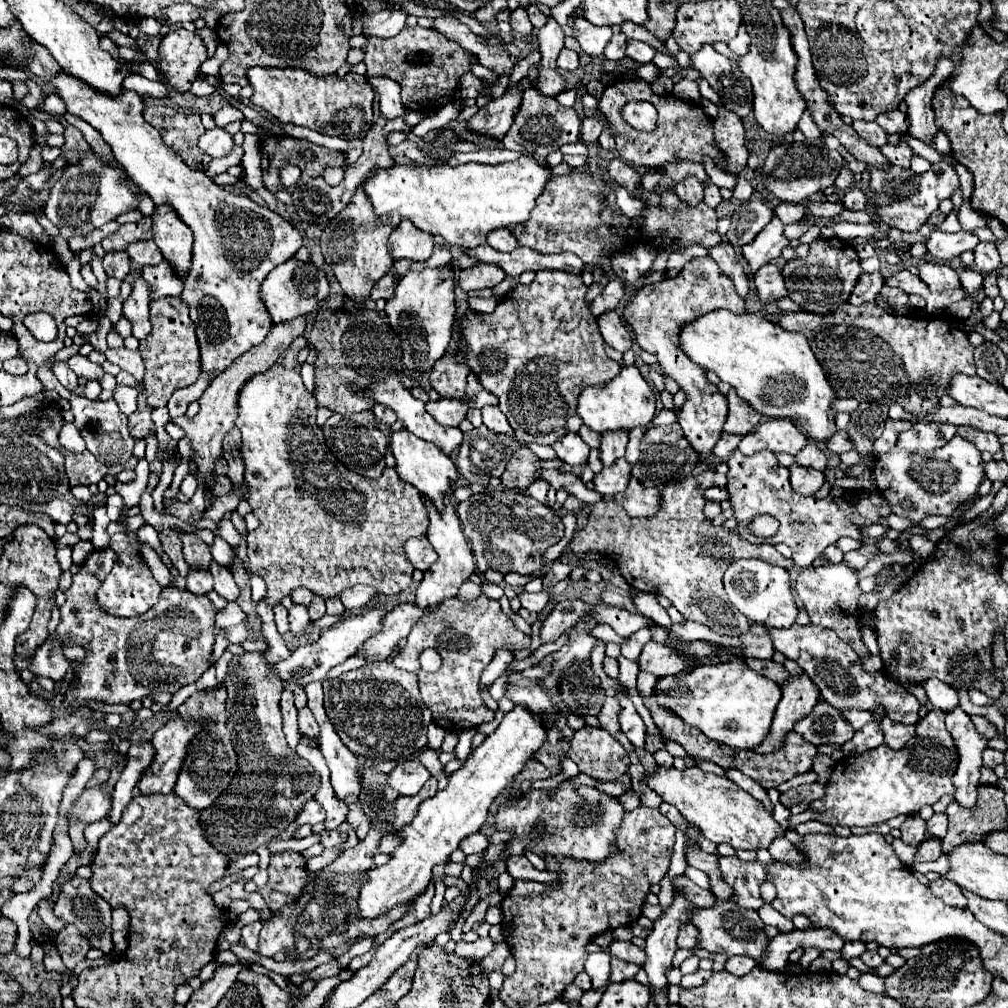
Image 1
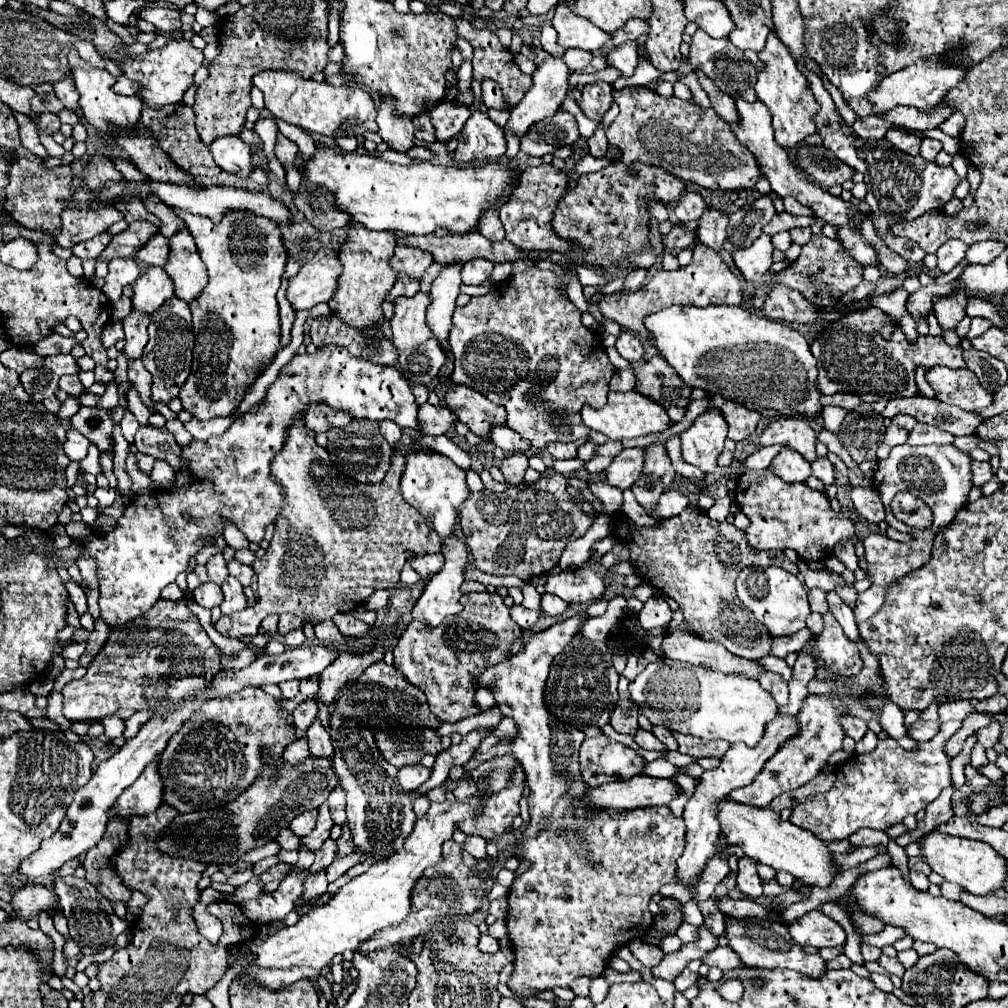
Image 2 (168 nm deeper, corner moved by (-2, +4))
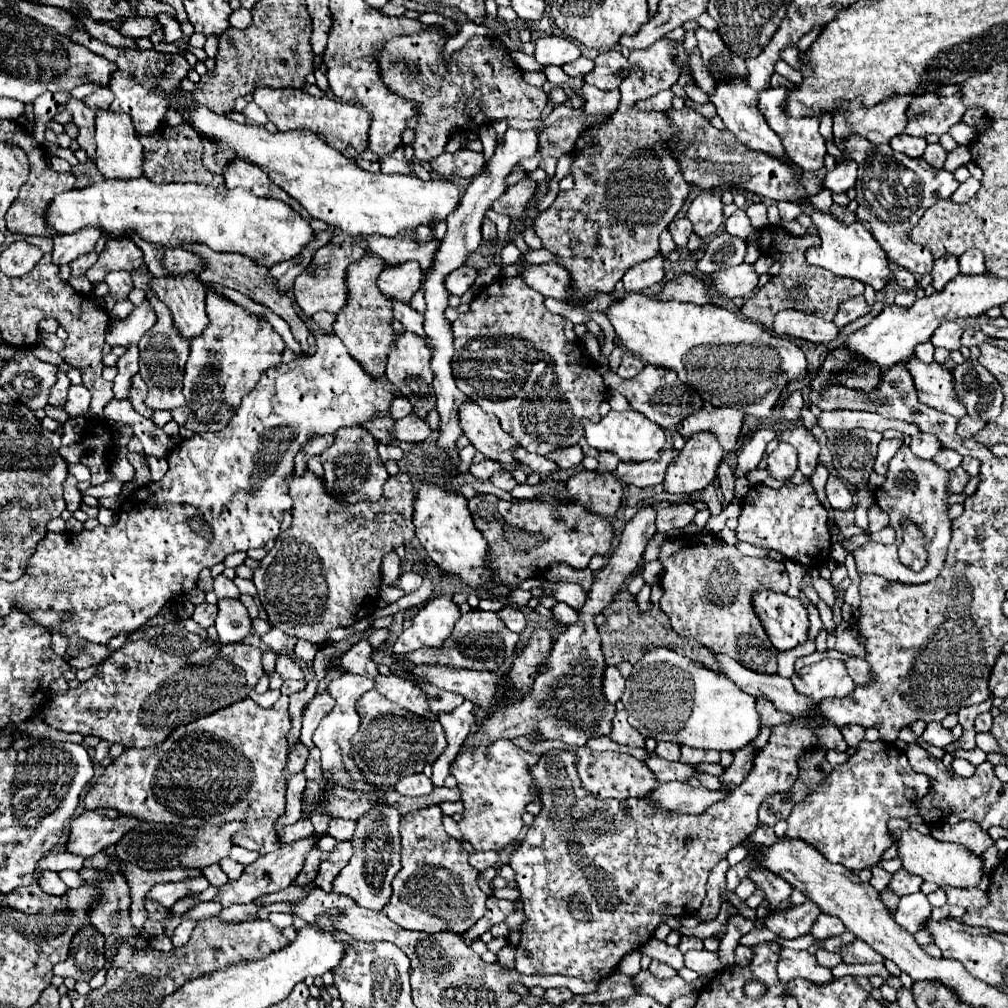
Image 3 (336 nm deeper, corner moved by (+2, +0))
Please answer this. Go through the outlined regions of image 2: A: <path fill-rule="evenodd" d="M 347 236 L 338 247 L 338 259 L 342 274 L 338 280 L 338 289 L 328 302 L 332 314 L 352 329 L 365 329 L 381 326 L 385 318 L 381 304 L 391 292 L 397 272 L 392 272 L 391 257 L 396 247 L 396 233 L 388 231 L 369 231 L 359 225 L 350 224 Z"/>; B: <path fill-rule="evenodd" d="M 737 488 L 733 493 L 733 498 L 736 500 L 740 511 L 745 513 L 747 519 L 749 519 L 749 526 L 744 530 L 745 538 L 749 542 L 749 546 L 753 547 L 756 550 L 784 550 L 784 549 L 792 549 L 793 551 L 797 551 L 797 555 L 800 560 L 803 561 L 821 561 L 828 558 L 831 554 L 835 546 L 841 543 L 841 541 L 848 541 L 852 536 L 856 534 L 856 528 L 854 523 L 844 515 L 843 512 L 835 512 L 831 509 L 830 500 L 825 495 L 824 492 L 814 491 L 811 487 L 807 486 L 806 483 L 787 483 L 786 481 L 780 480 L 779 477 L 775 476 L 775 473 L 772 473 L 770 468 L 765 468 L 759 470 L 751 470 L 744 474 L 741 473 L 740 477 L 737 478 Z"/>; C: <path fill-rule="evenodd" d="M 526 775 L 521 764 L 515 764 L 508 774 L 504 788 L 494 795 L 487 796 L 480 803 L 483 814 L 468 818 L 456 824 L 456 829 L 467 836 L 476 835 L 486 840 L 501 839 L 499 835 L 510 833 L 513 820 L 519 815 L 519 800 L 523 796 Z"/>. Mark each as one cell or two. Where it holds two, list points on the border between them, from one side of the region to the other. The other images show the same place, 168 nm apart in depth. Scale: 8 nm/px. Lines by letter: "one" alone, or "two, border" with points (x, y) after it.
A: one
B: one
C: one

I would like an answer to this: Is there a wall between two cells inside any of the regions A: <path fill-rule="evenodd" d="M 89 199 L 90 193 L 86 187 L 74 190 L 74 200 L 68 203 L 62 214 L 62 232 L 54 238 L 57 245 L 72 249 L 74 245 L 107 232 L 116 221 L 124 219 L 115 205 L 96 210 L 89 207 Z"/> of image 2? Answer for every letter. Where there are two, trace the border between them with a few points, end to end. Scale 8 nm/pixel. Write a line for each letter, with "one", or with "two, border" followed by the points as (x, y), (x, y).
A: one

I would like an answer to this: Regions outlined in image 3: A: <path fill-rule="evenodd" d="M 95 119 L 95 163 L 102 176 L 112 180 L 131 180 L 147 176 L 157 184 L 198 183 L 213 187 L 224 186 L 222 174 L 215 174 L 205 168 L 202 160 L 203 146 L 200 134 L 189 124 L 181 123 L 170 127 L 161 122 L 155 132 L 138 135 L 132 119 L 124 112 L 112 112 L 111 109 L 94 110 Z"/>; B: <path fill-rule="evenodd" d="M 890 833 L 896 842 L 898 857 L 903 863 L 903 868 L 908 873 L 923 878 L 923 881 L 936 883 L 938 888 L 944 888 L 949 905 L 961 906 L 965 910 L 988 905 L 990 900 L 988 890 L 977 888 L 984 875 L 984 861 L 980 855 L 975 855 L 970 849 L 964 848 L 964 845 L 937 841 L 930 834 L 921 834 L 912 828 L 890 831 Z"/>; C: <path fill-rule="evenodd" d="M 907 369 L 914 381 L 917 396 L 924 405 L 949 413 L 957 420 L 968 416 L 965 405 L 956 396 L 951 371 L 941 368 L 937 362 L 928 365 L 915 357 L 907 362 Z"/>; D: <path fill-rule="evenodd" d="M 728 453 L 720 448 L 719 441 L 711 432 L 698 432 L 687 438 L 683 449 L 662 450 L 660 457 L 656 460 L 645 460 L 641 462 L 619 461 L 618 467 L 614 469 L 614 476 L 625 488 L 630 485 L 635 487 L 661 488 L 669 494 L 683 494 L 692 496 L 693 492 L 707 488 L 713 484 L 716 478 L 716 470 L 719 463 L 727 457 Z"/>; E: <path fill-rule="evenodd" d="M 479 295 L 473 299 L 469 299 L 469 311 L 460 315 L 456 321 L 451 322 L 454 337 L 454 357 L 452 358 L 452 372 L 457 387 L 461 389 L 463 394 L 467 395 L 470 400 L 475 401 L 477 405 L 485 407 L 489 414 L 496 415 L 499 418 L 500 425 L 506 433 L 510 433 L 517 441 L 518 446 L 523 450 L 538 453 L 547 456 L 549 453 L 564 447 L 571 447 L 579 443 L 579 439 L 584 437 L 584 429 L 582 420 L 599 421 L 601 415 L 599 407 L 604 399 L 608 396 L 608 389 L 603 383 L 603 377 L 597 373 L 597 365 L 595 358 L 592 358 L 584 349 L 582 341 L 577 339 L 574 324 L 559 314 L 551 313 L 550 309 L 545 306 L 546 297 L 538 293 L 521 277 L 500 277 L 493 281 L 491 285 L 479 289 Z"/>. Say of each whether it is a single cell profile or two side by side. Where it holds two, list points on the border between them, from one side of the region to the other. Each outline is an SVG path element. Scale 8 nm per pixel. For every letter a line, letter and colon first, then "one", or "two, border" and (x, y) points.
A: two, border (139, 135), (137, 138), (142, 149), (141, 167), (144, 175)
B: two, border (976, 887), (959, 888), (957, 886), (946, 886), (944, 888)
C: one
D: two, border (678, 451), (667, 465), (661, 487)
E: one

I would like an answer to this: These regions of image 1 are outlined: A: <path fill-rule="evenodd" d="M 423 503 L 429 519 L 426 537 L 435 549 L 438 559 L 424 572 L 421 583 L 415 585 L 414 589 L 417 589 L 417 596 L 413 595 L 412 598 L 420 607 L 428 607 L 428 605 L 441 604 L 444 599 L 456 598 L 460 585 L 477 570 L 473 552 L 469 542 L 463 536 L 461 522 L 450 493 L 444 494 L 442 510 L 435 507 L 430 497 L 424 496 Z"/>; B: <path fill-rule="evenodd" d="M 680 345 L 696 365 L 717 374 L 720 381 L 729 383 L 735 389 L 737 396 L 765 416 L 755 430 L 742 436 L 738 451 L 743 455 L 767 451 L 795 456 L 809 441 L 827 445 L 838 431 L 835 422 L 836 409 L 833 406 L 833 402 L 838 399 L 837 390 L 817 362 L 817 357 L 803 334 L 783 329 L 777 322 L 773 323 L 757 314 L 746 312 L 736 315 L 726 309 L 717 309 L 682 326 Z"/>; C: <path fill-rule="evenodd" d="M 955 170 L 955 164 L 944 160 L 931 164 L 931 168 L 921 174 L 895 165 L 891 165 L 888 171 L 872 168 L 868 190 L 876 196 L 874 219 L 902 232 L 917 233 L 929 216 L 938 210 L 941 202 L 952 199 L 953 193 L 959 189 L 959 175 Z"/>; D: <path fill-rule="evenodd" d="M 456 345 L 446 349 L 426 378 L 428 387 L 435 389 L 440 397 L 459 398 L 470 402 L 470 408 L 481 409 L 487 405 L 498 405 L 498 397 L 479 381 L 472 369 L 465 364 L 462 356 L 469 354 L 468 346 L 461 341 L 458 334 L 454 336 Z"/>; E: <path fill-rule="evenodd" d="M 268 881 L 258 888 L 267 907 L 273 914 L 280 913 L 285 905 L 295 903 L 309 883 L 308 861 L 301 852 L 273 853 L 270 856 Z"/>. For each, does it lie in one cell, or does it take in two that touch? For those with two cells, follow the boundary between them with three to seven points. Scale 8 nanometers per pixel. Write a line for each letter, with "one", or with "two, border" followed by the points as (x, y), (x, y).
A: one
B: two, border (765, 417), (787, 418), (809, 440)
C: one
D: one
E: one

